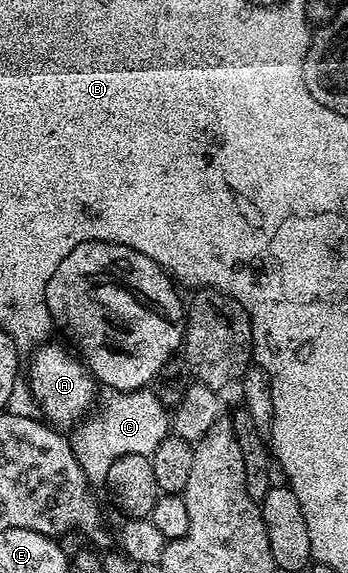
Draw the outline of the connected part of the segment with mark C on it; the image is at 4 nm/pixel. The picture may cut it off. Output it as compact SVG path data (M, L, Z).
M153 390L110 391L108 395L101 408L101 420L86 419L80 425L81 436L74 435L71 440L79 466L83 466L83 474L93 486L104 485L107 470L111 470L111 465L119 458L127 454L152 456L155 446L159 446L159 442L163 442L163 438L171 432L170 413L165 413L160 398Z

